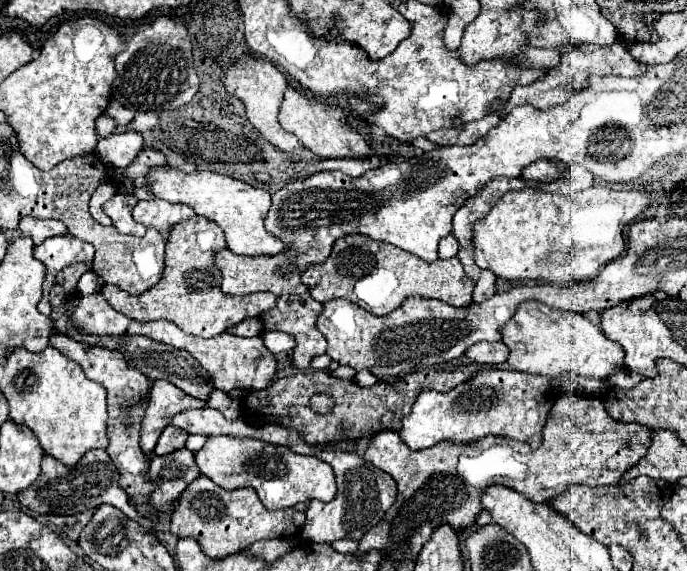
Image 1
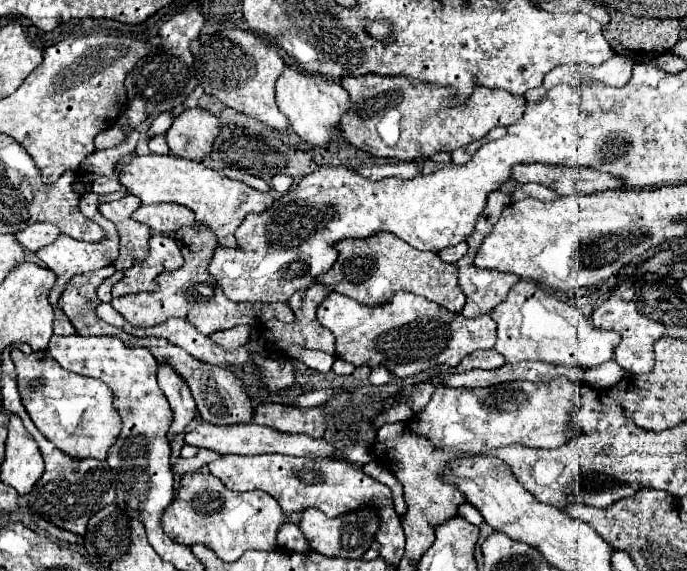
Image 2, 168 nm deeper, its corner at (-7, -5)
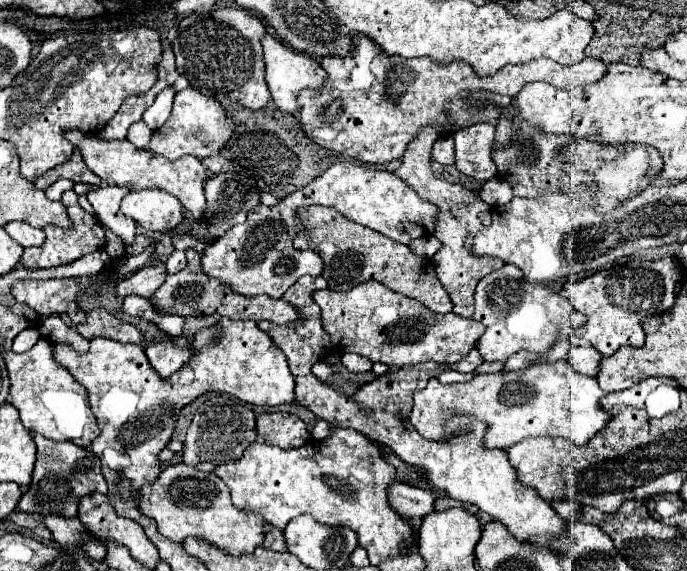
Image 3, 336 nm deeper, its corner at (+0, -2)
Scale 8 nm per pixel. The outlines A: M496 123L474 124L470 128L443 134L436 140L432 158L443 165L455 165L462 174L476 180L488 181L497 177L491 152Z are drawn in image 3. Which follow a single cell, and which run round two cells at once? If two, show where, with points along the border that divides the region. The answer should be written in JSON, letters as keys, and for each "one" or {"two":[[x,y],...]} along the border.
{"A":{"two":[[452,134],[454,149],[455,164]]}}

